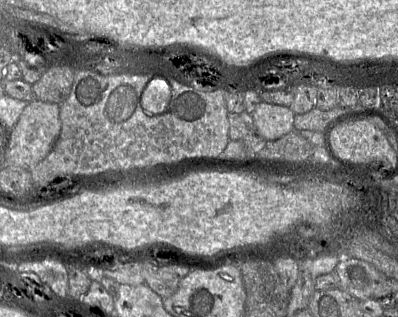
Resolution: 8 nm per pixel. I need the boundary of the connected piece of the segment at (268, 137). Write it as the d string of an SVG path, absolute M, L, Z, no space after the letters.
M261 101L251 114L255 128L266 141L274 141L294 130L295 113L290 107Z

